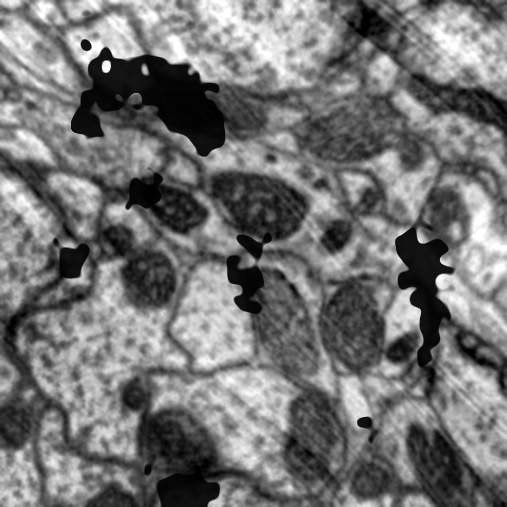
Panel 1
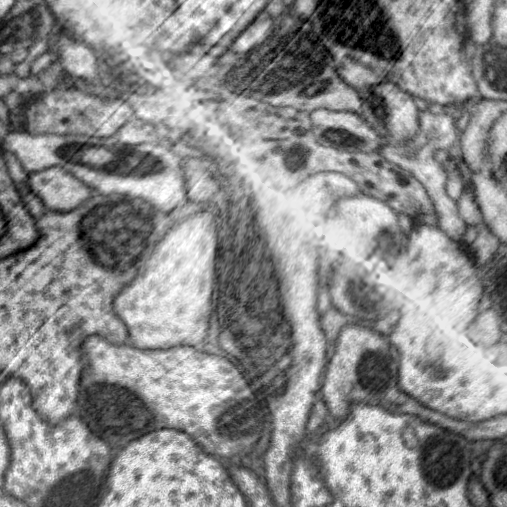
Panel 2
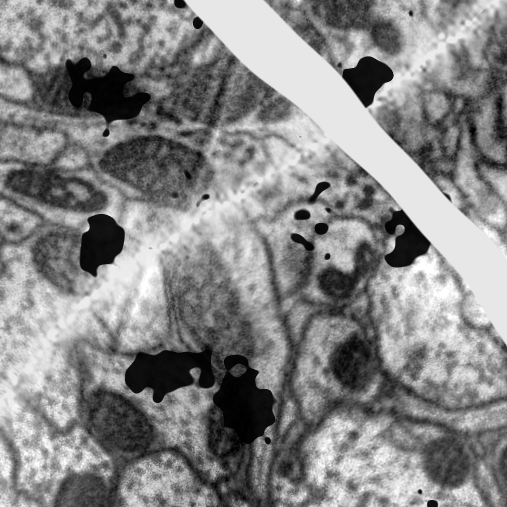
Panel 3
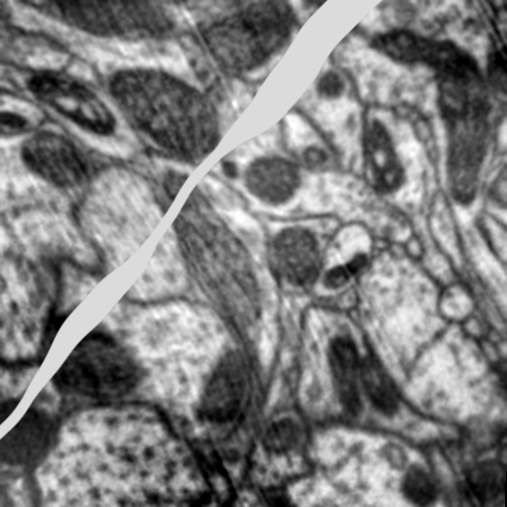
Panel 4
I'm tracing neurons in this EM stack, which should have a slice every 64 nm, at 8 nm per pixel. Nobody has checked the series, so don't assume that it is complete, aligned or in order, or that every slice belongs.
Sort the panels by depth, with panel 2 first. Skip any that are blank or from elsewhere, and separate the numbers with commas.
2, 3, 4, 1

